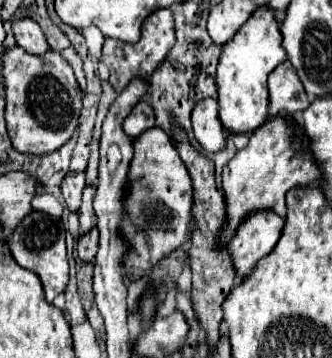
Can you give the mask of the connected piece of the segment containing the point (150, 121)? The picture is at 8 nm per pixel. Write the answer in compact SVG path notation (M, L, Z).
M140 101L140 103L136 103L136 107L132 109L132 113L124 119L124 131L126 131L126 135L130 135L130 137L138 137L140 133L144 133L146 129L152 129L154 127L154 111L152 111L152 107L148 105L148 103L144 103L144 101Z

